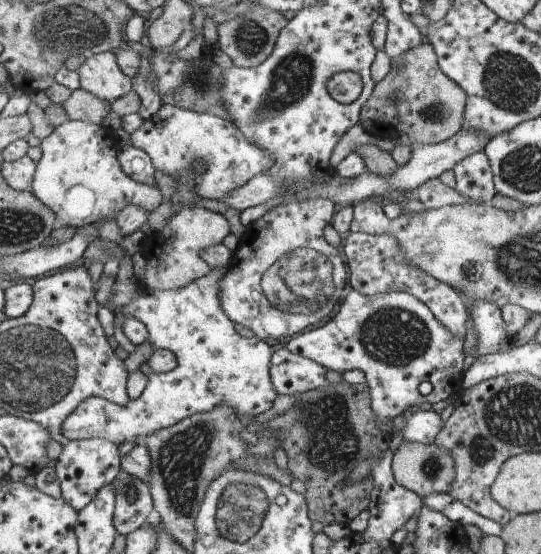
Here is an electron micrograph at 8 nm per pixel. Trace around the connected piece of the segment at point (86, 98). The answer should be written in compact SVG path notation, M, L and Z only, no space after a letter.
M81 88L74 90L62 106L71 121L85 121L96 125L101 125L111 109L106 101Z

